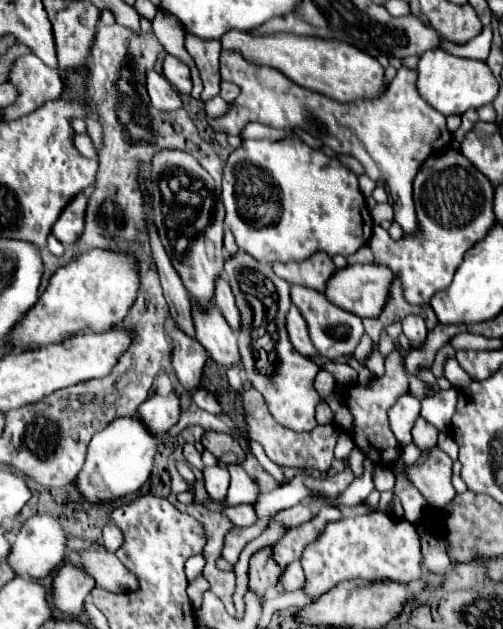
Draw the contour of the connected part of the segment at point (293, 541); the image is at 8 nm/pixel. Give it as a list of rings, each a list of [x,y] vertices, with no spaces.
[[[330,507],[327,508],[327,510],[321,510],[310,522],[289,528],[289,534],[285,534],[285,540],[277,542],[277,544],[273,546],[273,552],[271,552],[273,560],[277,562],[277,566],[279,566],[281,570],[285,570],[289,562],[301,560],[303,550],[305,550],[313,540],[317,540],[317,536],[321,534],[325,526],[330,522],[339,521],[342,518],[343,516],[335,507]]]

